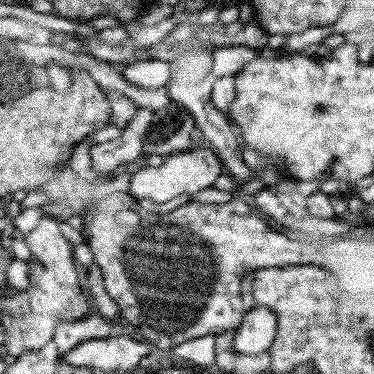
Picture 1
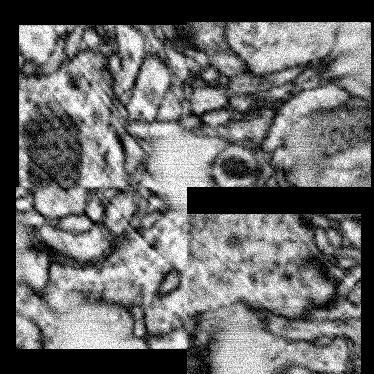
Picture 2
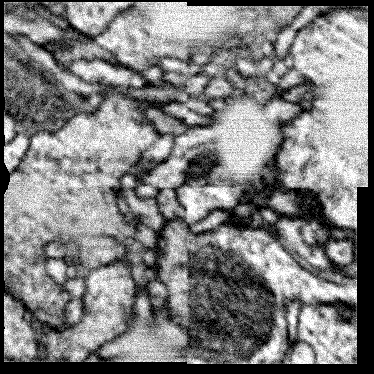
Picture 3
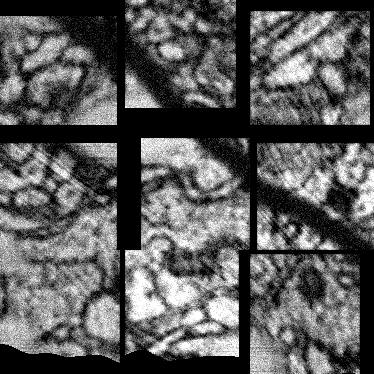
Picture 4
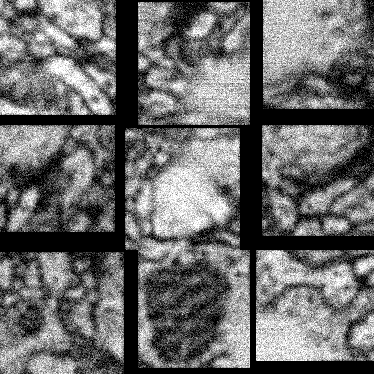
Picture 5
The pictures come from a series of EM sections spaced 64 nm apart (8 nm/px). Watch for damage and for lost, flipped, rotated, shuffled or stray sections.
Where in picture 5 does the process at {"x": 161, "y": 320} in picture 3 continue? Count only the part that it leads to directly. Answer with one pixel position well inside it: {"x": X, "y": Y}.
{"x": 80, "y": 312}

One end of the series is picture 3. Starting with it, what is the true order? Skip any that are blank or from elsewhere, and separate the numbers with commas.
3, 1, 5, 2, 4

